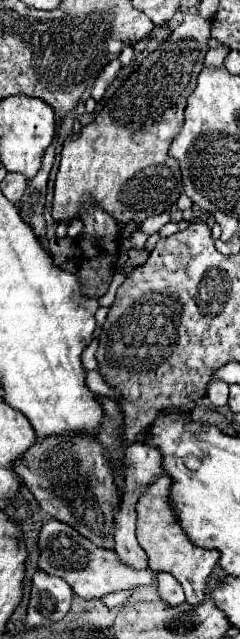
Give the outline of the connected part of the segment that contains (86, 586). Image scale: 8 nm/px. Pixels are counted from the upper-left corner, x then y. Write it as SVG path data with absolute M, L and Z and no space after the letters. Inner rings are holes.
M49 520L43 524L39 534L39 552L39 568L47 574L63 578L83 600L99 600L105 594L135 590L139 586L149 586L157 580L157 574L153 574L151 570L135 570L129 564L123 564L115 550L95 546L93 542L89 542L89 538L77 534L77 530L59 520Z

